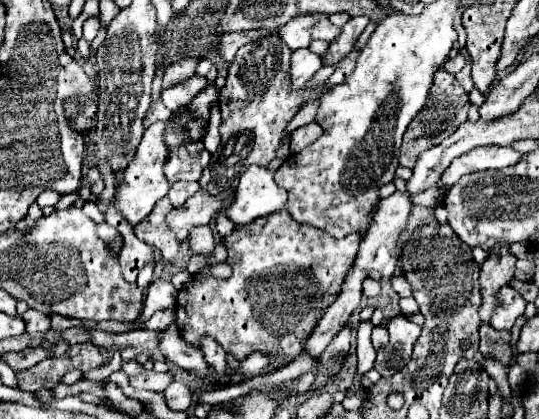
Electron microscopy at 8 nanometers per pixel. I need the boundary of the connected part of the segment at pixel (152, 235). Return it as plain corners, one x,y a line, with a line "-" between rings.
161,198
161,202
157,202
153,212
137,226
137,232
135,232
135,236
139,240
143,240
145,244
159,248
165,260
175,258
175,254
179,250
173,232
169,232
165,226
165,216
169,210
171,210
169,198

